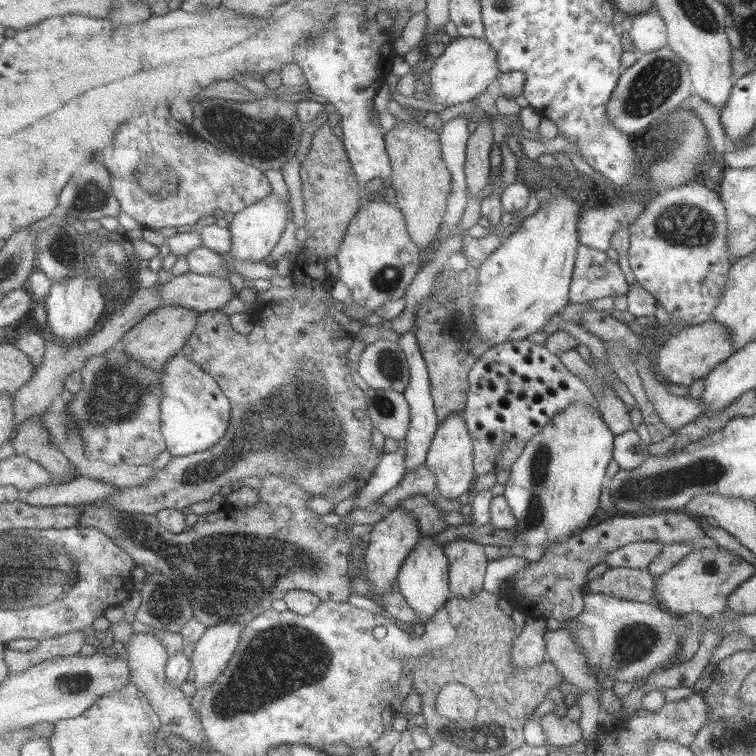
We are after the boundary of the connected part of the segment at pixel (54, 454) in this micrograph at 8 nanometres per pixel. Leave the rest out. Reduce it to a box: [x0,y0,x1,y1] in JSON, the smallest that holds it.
[12,416,73,480]

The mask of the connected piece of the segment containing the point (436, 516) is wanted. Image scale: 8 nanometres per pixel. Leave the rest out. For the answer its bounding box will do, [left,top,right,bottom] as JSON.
[395,494,447,536]

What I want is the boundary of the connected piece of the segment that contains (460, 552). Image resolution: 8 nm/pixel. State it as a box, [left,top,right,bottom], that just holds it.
[444,537,488,598]

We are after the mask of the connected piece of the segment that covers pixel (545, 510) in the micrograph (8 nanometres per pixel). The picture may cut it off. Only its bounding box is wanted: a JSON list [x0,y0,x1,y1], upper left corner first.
[502,403,614,551]

